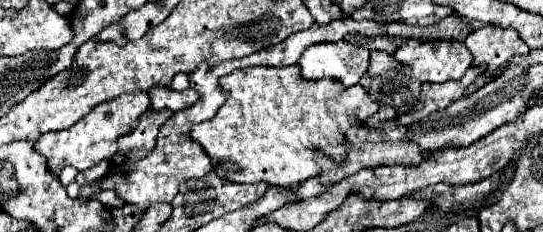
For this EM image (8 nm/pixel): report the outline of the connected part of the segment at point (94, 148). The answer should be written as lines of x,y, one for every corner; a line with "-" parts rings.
135,91
125,93
108,103
96,105
86,117
82,117
76,125
72,125
68,131
56,131
56,133
44,133
40,135
38,143
34,145
40,155
48,161
48,171
52,175
60,175
60,171
66,165
76,167
78,171
86,171
94,167
100,161
110,161
114,153
118,151
118,137
126,135
138,125
141,117
150,107
150,99
147,91

